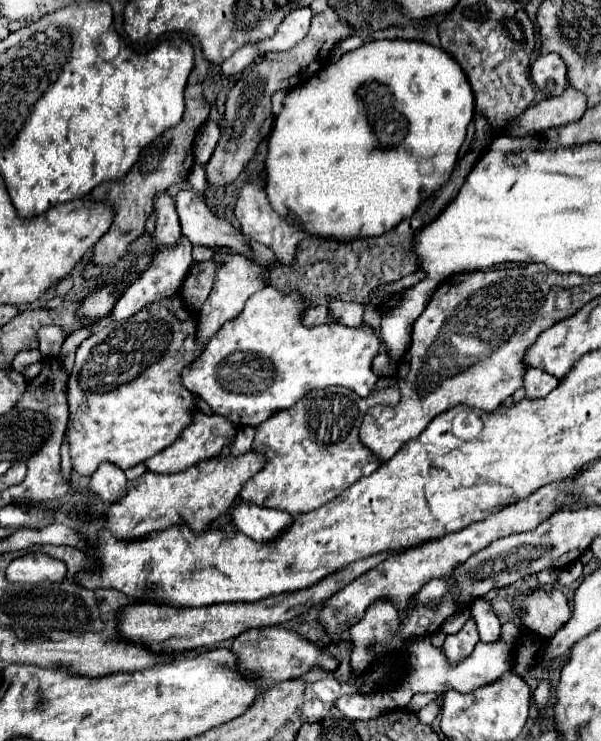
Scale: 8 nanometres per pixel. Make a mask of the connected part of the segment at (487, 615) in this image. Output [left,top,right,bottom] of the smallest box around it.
[472,599,500,643]

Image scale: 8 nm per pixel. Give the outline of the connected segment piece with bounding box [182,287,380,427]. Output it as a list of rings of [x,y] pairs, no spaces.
[[[272,287],[256,291],[244,305],[244,311],[226,321],[220,331],[210,339],[204,353],[192,363],[192,369],[184,369],[182,383],[192,395],[204,399],[216,415],[232,419],[234,425],[256,427],[280,409],[292,407],[300,397],[312,389],[324,389],[332,385],[342,385],[356,391],[360,397],[370,395],[376,375],[372,373],[372,359],[378,355],[380,341],[372,327],[362,325],[360,329],[350,329],[344,325],[318,325],[304,327],[300,323],[304,303],[296,291],[282,293]]]

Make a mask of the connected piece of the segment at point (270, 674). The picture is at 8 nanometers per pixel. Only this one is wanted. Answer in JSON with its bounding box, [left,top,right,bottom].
[232,627,338,691]

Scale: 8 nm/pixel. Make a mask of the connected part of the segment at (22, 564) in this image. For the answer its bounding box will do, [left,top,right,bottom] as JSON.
[6,553,64,583]

